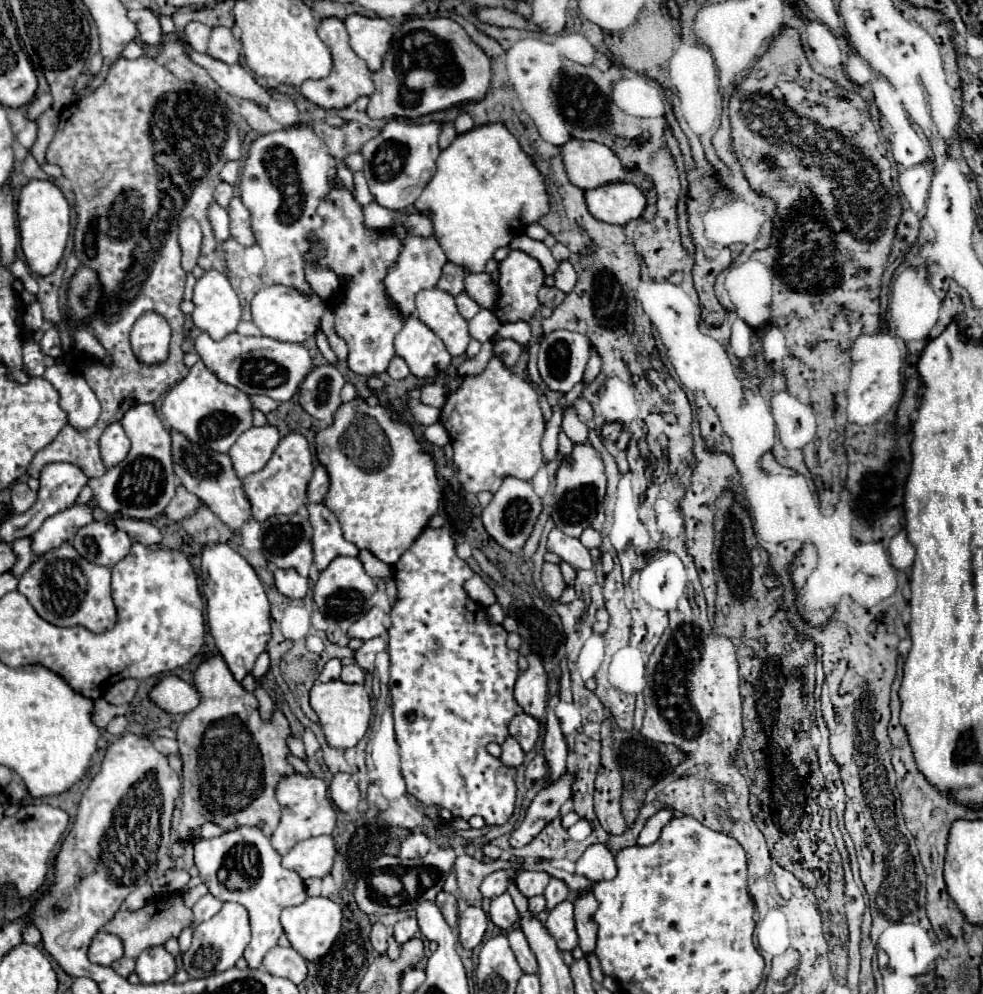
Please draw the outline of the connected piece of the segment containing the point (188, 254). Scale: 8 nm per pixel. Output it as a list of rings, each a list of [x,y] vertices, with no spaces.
[[[182,219],[178,231],[190,231],[190,237],[186,241],[180,241],[180,247],[182,247],[182,269],[192,271],[200,255],[200,225],[194,219]]]

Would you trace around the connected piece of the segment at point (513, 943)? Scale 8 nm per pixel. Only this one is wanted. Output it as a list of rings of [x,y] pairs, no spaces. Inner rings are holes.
[[[510,929],[510,933],[506,935],[508,937],[508,943],[522,967],[524,973],[538,973],[538,963],[536,963],[536,957],[534,953],[530,951],[528,943],[526,943],[526,937],[520,929]]]

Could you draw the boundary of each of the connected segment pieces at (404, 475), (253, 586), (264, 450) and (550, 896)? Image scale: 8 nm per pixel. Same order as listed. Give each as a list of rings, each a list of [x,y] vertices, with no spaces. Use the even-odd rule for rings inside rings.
[[[362,397],[342,403],[334,413],[334,423],[316,433],[316,457],[320,465],[326,467],[332,483],[324,505],[338,517],[344,537],[358,549],[368,549],[388,565],[394,565],[400,559],[400,555],[428,525],[430,517],[438,511],[440,487],[432,455],[424,451],[412,427],[394,419],[392,411],[384,405],[370,407]]]
[[[226,543],[204,547],[202,551],[202,571],[208,571],[204,581],[206,595],[206,615],[210,635],[216,641],[220,655],[224,657],[228,669],[242,681],[254,667],[256,657],[266,651],[266,645],[272,637],[270,633],[270,605],[264,593],[264,587],[250,567],[250,563],[238,555]]]
[[[274,425],[250,427],[244,431],[228,451],[238,477],[244,479],[246,475],[260,471],[276,451],[278,443],[280,431]]]
[[[552,877],[550,883],[548,883],[548,887],[546,887],[546,891],[544,891],[544,897],[546,897],[546,909],[548,909],[548,911],[554,909],[560,901],[568,899],[568,895],[570,895],[570,887],[566,887],[566,883],[564,883],[562,879]]]

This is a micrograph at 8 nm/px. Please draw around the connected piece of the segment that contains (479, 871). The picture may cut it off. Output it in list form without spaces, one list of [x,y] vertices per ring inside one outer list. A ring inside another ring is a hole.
[[[460,855],[456,859],[456,877],[458,877],[458,899],[464,901],[466,905],[474,905],[480,907],[482,905],[482,895],[478,891],[482,879],[498,869],[522,869],[522,863],[516,861],[504,861],[504,859],[496,859],[492,863],[482,863],[476,861],[470,855]]]

